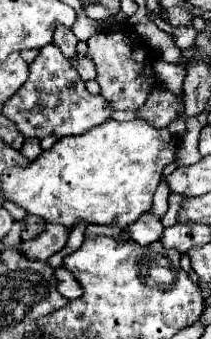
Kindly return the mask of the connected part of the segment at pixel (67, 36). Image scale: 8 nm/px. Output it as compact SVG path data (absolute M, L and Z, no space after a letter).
M59 26L57 30L55 30L55 36L53 36L53 44L63 52L63 56L67 58L67 60L71 60L77 52L75 52L75 46L77 46L77 38L75 38L75 34L69 30L69 28L65 28L65 26Z

